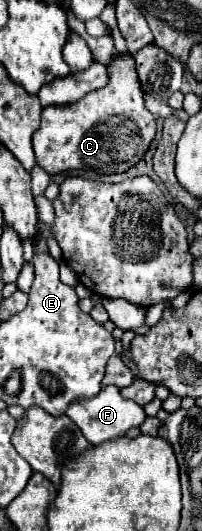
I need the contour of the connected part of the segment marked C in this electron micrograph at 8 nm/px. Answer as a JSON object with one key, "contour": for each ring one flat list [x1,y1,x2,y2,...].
{"contour":[[130,52,116,54,108,70,108,84,90,92,78,102,64,106,46,106,42,110,42,124,36,130,32,144,36,162,48,172,88,170,98,174,126,172,142,160,150,142,156,136,156,118,144,104,144,92,136,74,136,62]]}

